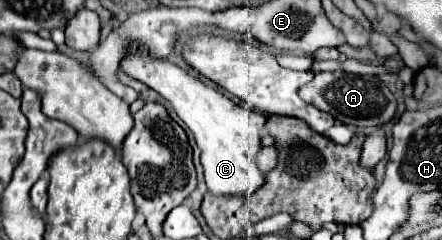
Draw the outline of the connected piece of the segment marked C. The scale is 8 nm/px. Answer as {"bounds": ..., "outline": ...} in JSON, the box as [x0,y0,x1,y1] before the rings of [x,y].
{"bounds":[119,46,265,196],"outline":[[[133,46],[123,56],[119,70],[143,82],[145,86],[161,94],[165,100],[169,100],[177,116],[189,126],[201,150],[205,182],[211,194],[249,196],[263,184],[265,176],[259,172],[257,162],[255,162],[255,156],[261,148],[261,130],[265,124],[263,114],[241,108],[239,104],[229,100],[225,94],[221,94],[217,88],[201,82],[199,78],[191,76],[187,70],[179,68],[177,64],[171,64],[163,58],[153,58],[147,50],[139,46]]]}

